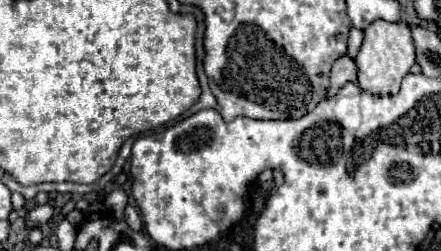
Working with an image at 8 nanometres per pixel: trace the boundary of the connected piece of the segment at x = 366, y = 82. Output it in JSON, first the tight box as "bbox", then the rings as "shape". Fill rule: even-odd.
{"bbox":[354,22,414,96],"shape":[[[372,22],[368,30],[364,30],[364,42],[354,58],[358,66],[358,86],[374,96],[392,96],[400,92],[400,84],[404,76],[410,72],[414,60],[414,42],[410,36],[410,28],[406,22]]]}

